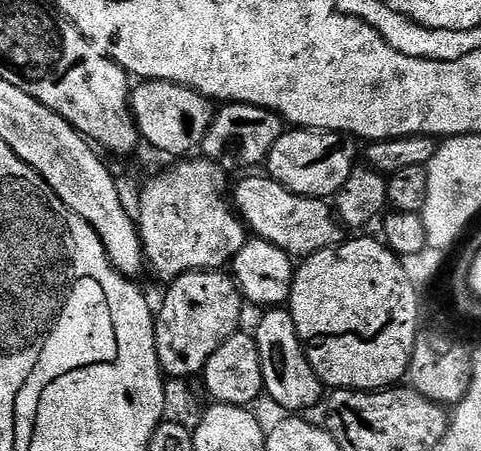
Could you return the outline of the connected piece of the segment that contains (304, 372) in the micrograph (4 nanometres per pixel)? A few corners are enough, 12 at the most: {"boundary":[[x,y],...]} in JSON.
{"boundary":[[284,306],[266,310],[255,332],[264,394],[285,413],[321,399]]}

